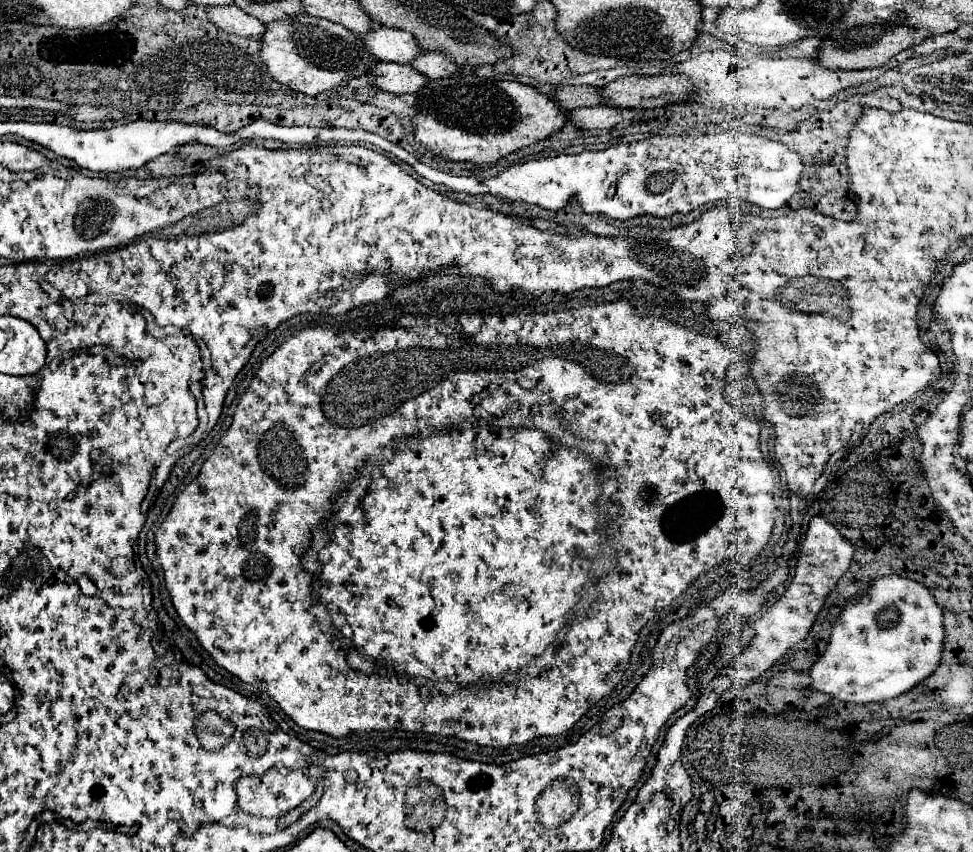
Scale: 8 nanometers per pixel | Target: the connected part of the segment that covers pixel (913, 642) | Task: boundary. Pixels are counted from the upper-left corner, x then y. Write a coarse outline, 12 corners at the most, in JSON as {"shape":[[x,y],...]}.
{"shape":[[901,575],[845,601],[811,689],[883,703],[937,669],[943,613]]}

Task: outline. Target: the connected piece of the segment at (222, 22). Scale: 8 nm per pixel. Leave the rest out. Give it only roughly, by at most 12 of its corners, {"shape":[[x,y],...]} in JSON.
{"shape":[[211,5],[207,17],[221,31],[261,37],[265,23],[235,5]]}

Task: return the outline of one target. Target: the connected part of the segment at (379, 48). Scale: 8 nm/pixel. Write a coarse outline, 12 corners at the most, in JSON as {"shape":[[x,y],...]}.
{"shape":[[375,27],[361,39],[381,61],[407,65],[421,51],[407,31]]}

